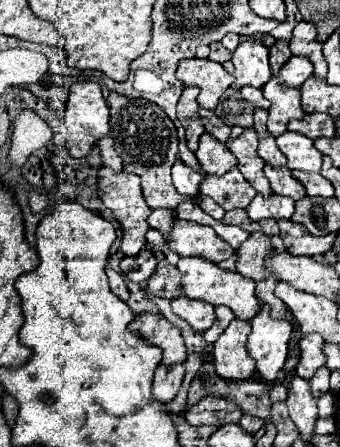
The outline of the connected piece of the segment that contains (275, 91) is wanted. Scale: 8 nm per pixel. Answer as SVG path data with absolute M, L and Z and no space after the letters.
M273 76L263 86L263 94L271 102L267 130L271 134L275 134L275 136L281 136L287 130L287 122L289 120L303 116L303 110L301 110L301 104L299 104L301 92L299 92L299 88L285 86L279 78Z

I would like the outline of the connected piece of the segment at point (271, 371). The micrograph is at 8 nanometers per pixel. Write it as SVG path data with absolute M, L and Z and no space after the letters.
M265 304L251 320L253 330L247 340L247 352L257 362L257 372L261 378L265 382L275 382L287 358L293 326L289 320L273 320L269 312L271 308Z

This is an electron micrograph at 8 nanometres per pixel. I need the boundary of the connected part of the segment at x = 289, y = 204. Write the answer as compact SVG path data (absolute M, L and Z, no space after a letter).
M257 194L253 202L247 206L247 212L253 222L259 222L263 218L291 218L295 212L295 202L289 200L287 196Z

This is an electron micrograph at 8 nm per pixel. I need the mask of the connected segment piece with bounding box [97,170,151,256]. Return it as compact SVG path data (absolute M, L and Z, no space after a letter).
M103 172L99 176L99 198L103 200L103 204L113 212L115 220L121 224L123 228L123 240L121 240L121 250L125 252L125 256L137 256L139 250L147 244L145 240L145 232L149 230L147 224L147 216L151 214L151 208L147 206L143 192L141 192L141 180L133 174L123 172Z

